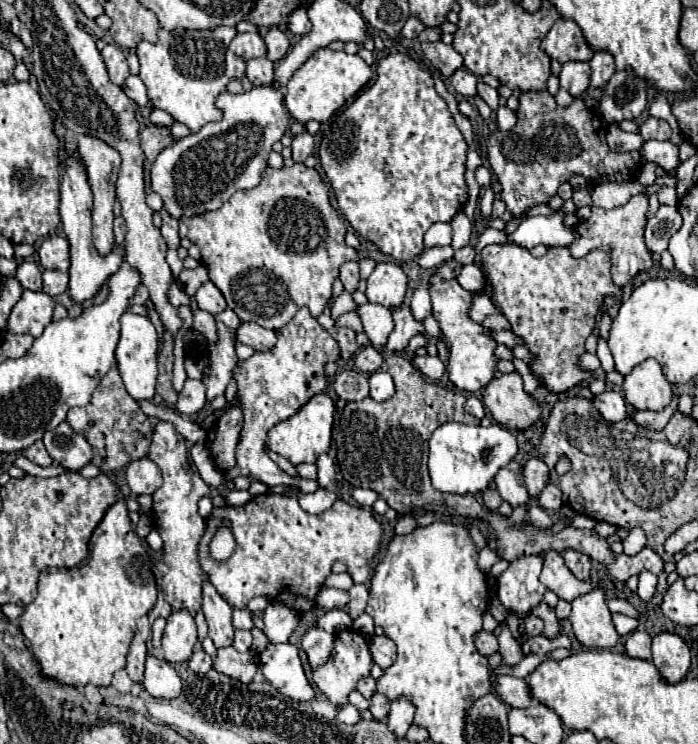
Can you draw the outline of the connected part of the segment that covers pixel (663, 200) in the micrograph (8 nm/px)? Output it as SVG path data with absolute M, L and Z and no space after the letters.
M663 186L659 191L660 192L657 192L657 196L661 205L676 206L678 198L674 187Z

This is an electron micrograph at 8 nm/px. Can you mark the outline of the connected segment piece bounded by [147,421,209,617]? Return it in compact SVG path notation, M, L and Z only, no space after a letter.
M157 423L147 457L157 463L163 473L163 485L153 493L155 529L165 541L163 561L169 567L169 571L161 579L161 591L165 595L165 601L175 611L187 609L195 617L201 611L201 585L205 581L205 573L197 559L197 543L205 533L205 519L197 513L197 501L209 495L209 487L189 463L185 439L175 431L171 423Z

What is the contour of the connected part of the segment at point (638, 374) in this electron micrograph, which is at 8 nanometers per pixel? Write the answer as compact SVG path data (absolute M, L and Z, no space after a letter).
M645 359L629 375L625 375L623 397L635 409L661 411L671 403L673 385L661 373L655 359Z

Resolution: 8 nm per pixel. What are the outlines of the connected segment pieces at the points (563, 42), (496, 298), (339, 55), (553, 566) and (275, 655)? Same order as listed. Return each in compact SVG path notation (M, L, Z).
M557 19L557 23L543 37L541 47L551 59L557 59L559 63L589 61L595 53L583 39L577 23L571 19Z
M505 243L485 247L481 257L493 289L491 301L533 355L529 369L535 377L541 377L541 385L551 393L565 393L589 381L591 371L585 371L577 363L585 353L585 339L595 329L603 303L609 297L619 301L625 293L611 279L609 251L597 249L575 259L567 247L551 247L543 257L533 257L529 249Z
M317 49L291 77L287 83L285 105L289 113L299 121L319 121L325 123L329 117L339 111L355 93L359 93L367 81L373 77L371 67L359 55L347 55L345 51L331 51L331 49Z
M545 551L543 557L543 571L541 571L541 583L557 593L559 599L573 601L575 597L587 593L593 589L589 581L579 581L563 563L563 557L557 551Z
M291 643L269 645L259 655L261 671L265 679L285 697L293 701L313 701L315 689L305 679L305 671L297 653L297 647Z

